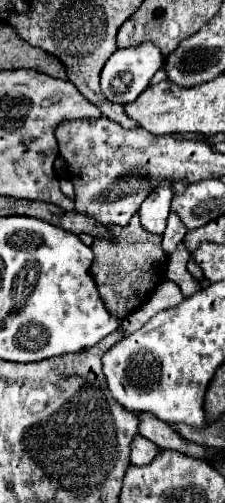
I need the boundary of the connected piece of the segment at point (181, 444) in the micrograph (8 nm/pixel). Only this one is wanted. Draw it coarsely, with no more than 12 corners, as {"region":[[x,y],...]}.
{"region":[[137,413],[139,433],[161,449],[205,457],[205,447],[177,435],[151,413]]}

